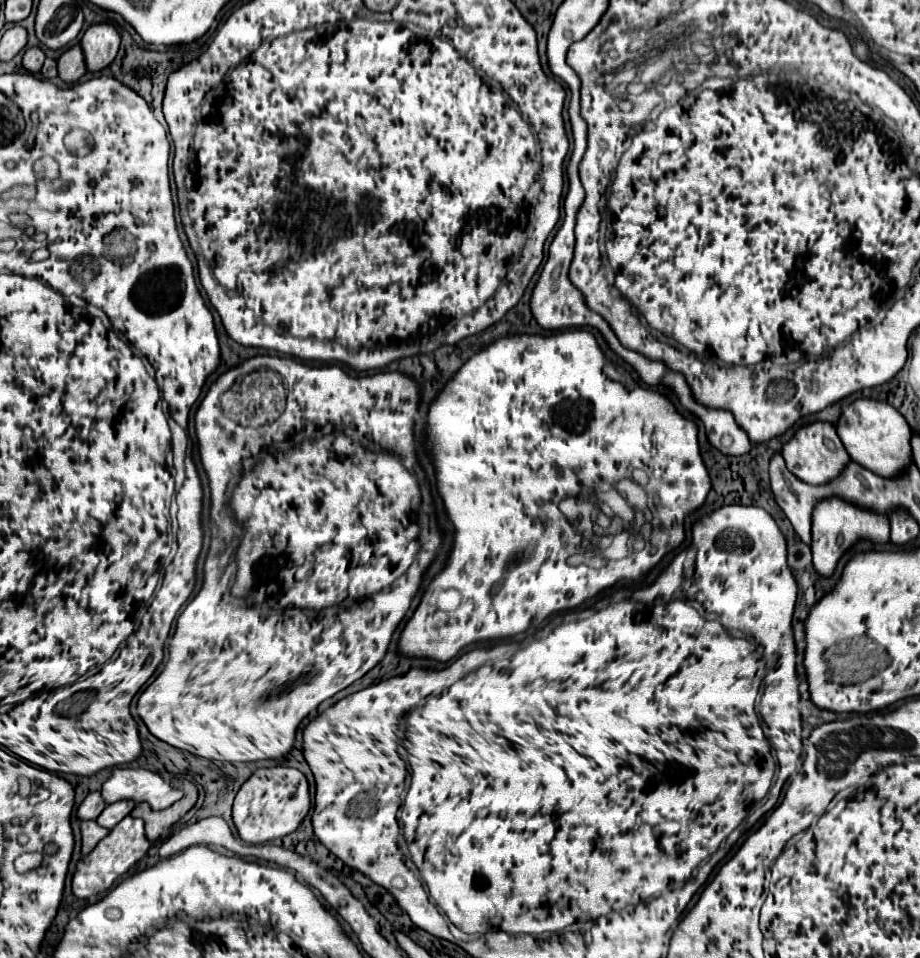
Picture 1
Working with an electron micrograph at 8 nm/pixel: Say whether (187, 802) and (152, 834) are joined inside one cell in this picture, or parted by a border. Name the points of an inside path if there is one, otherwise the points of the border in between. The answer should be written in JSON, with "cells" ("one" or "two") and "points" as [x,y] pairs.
{"cells":"one","points":[[166,819]]}

